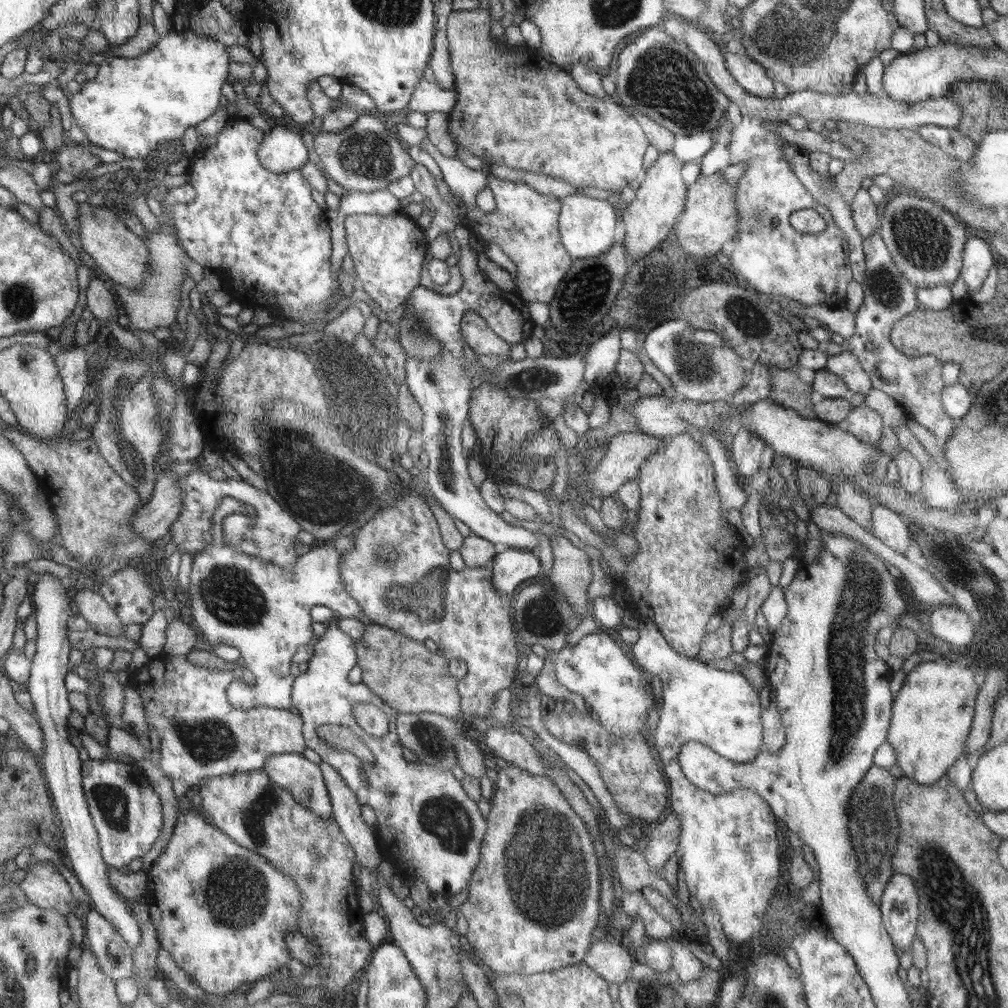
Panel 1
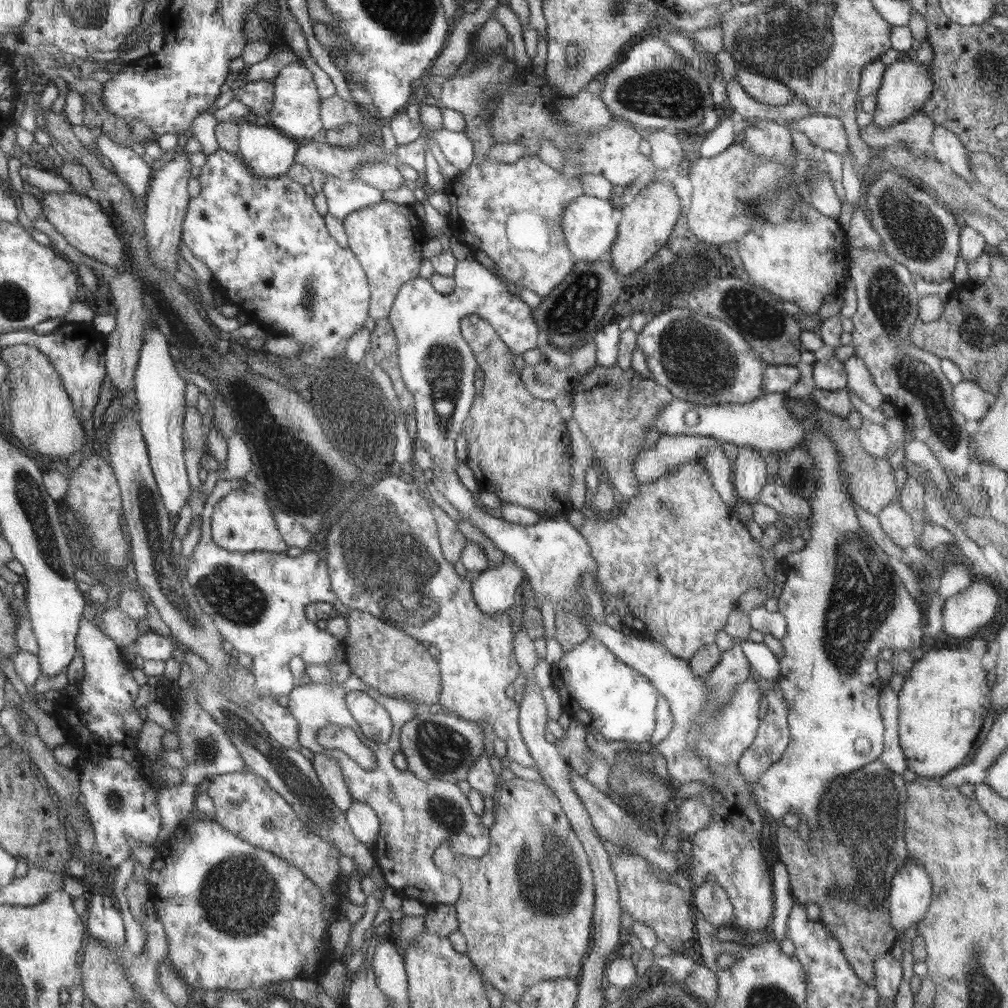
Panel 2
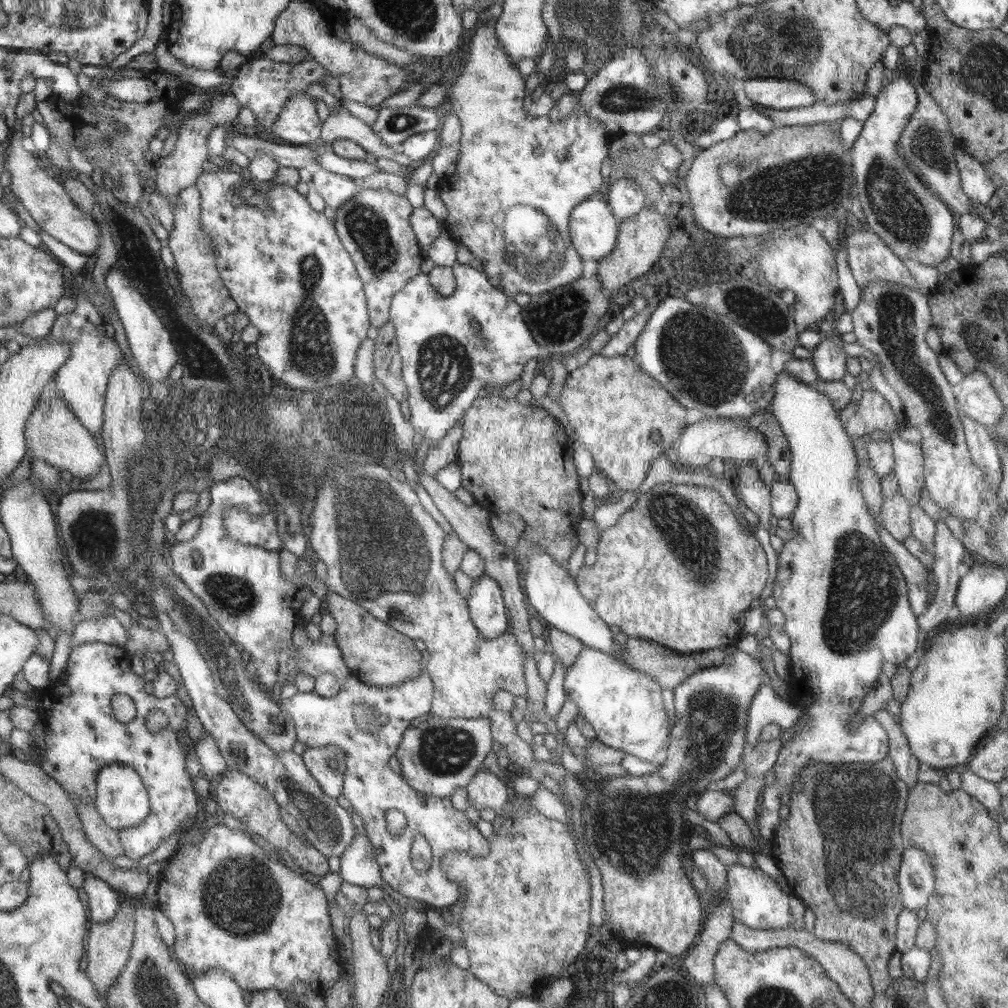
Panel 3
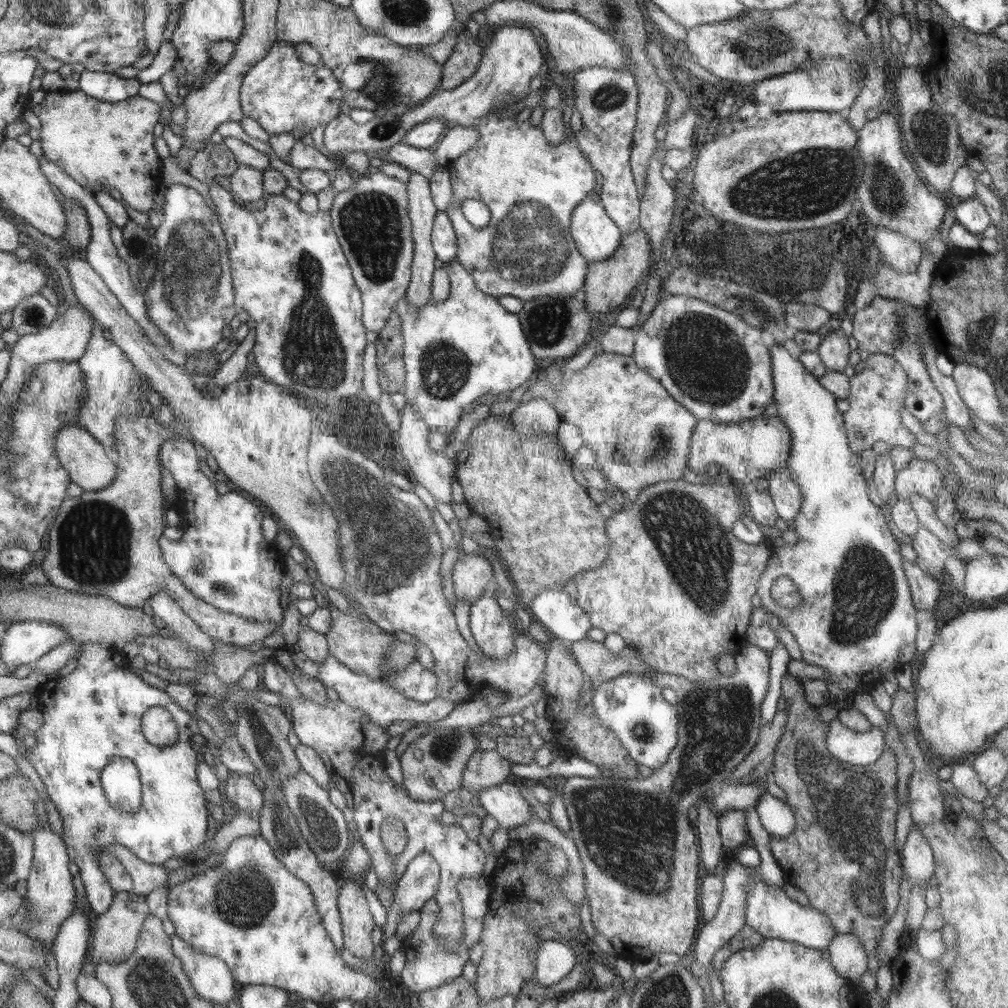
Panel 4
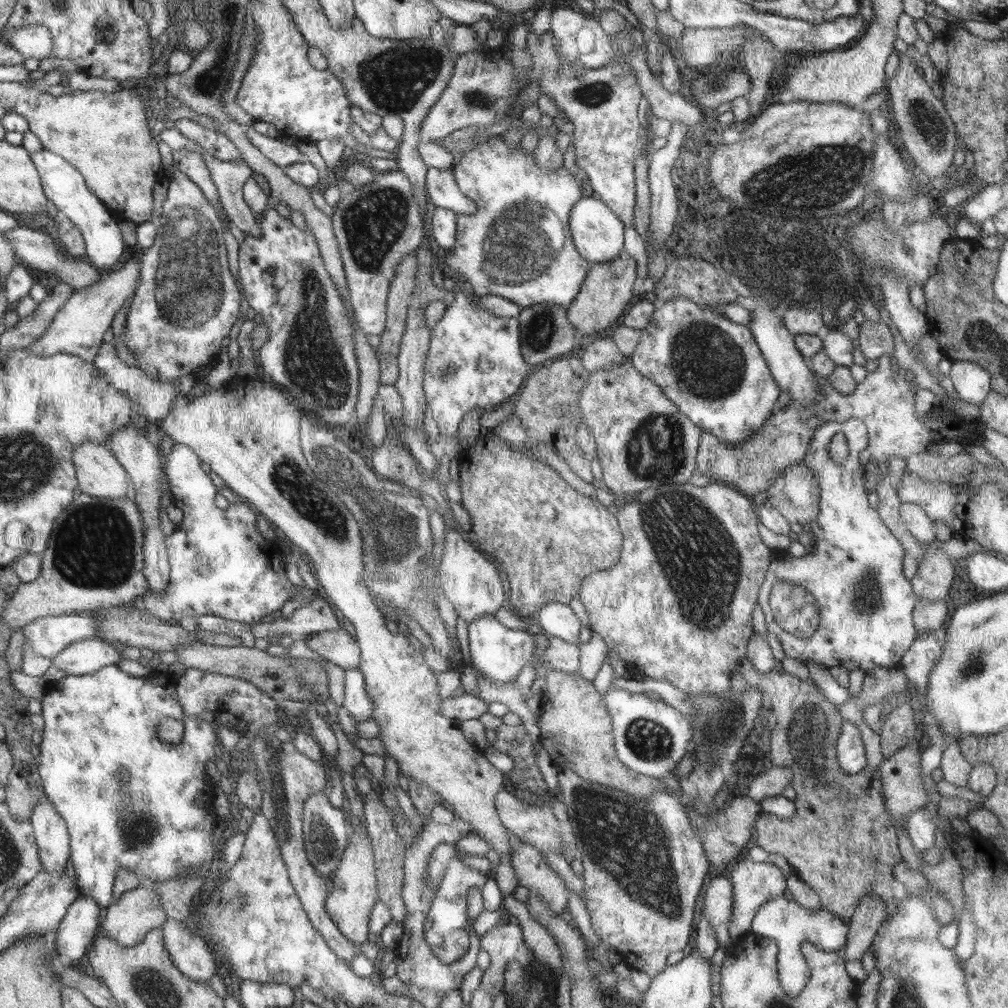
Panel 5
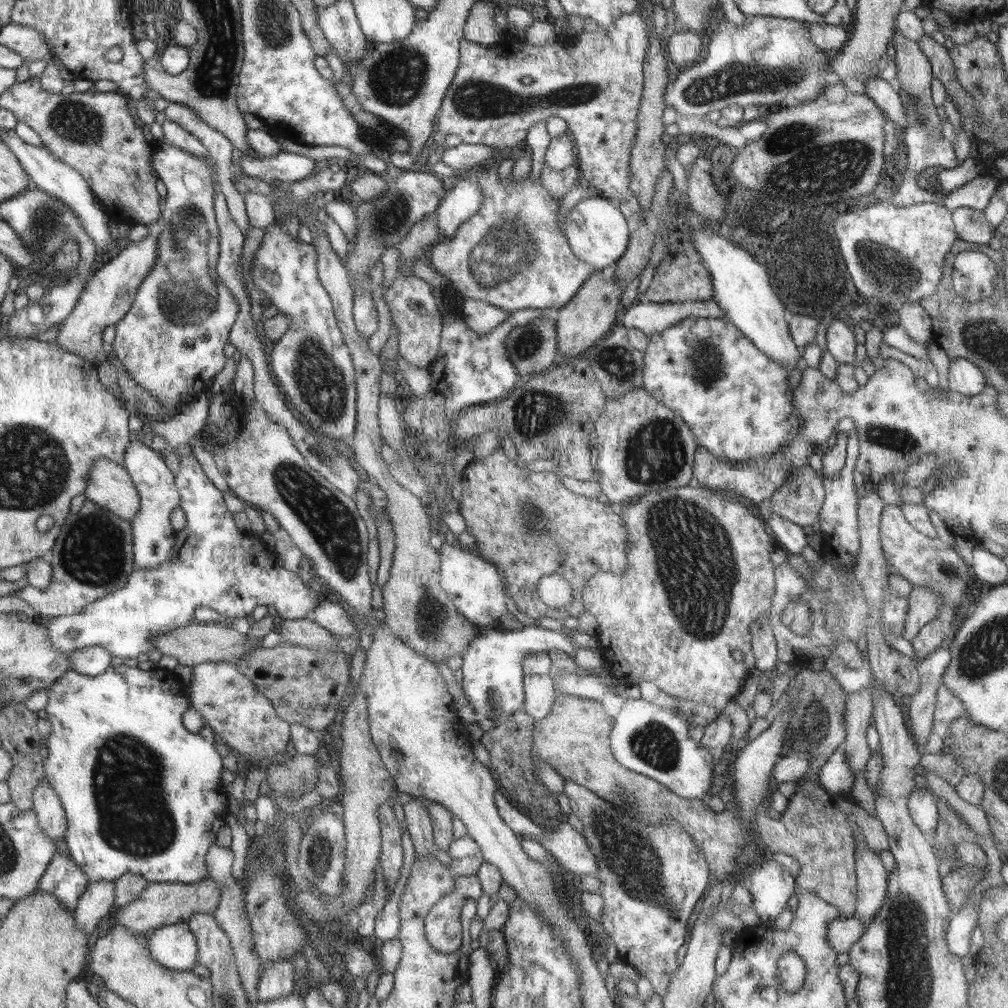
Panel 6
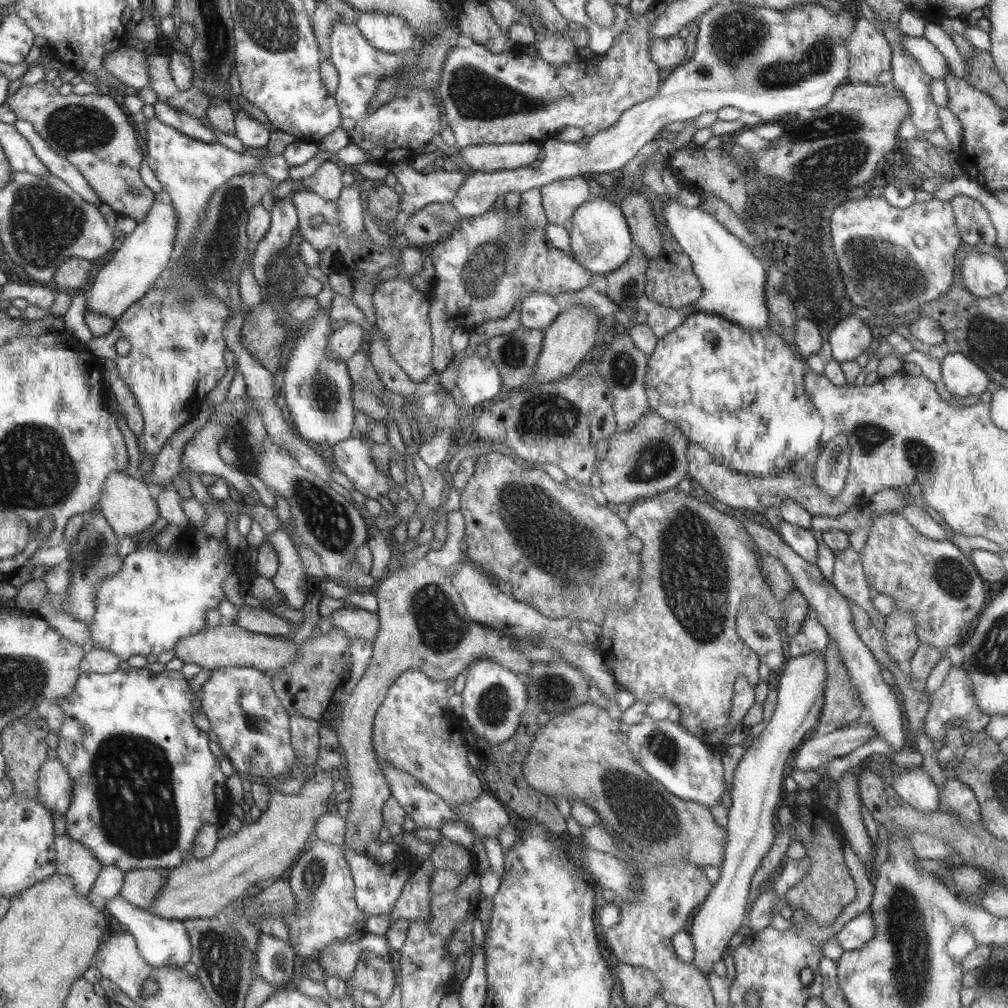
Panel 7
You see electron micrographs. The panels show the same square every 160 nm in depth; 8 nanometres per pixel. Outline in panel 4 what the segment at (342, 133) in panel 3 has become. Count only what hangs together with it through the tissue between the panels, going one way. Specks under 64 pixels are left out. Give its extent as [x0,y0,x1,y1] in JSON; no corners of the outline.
[382,142,440,180]

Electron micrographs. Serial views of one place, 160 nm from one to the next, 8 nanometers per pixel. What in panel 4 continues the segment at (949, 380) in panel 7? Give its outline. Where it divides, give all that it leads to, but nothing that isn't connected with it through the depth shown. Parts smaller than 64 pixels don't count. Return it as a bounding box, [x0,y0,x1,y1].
[951,363,1005,430]

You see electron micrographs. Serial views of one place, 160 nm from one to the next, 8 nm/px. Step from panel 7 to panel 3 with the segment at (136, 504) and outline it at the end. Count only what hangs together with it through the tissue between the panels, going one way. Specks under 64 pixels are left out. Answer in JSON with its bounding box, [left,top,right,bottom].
[25,387,104,481]

